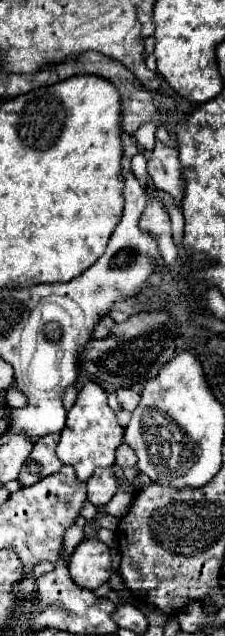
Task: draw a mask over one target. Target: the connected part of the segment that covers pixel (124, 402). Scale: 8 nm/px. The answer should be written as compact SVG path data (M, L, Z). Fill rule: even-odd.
M118 389L116 395L118 395L120 407L126 409L126 411L134 411L136 405L138 405L138 401L140 401L140 393L134 391L134 389Z

